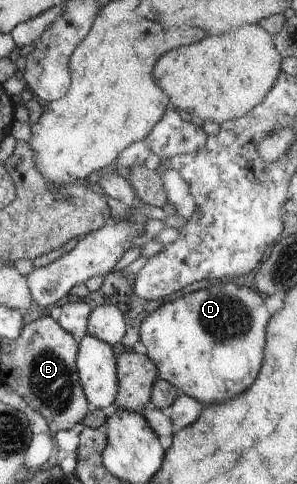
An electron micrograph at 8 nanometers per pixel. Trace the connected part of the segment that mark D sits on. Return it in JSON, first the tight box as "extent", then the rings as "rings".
{"extent":[139,282,271,406],"rings":[[[221,282],[161,305],[141,323],[139,335],[141,343],[147,348],[146,354],[157,366],[159,379],[174,385],[179,393],[194,397],[208,406],[243,393],[255,381],[263,363],[266,325],[271,316],[265,306],[265,297],[255,285],[243,287],[241,283]]]}

